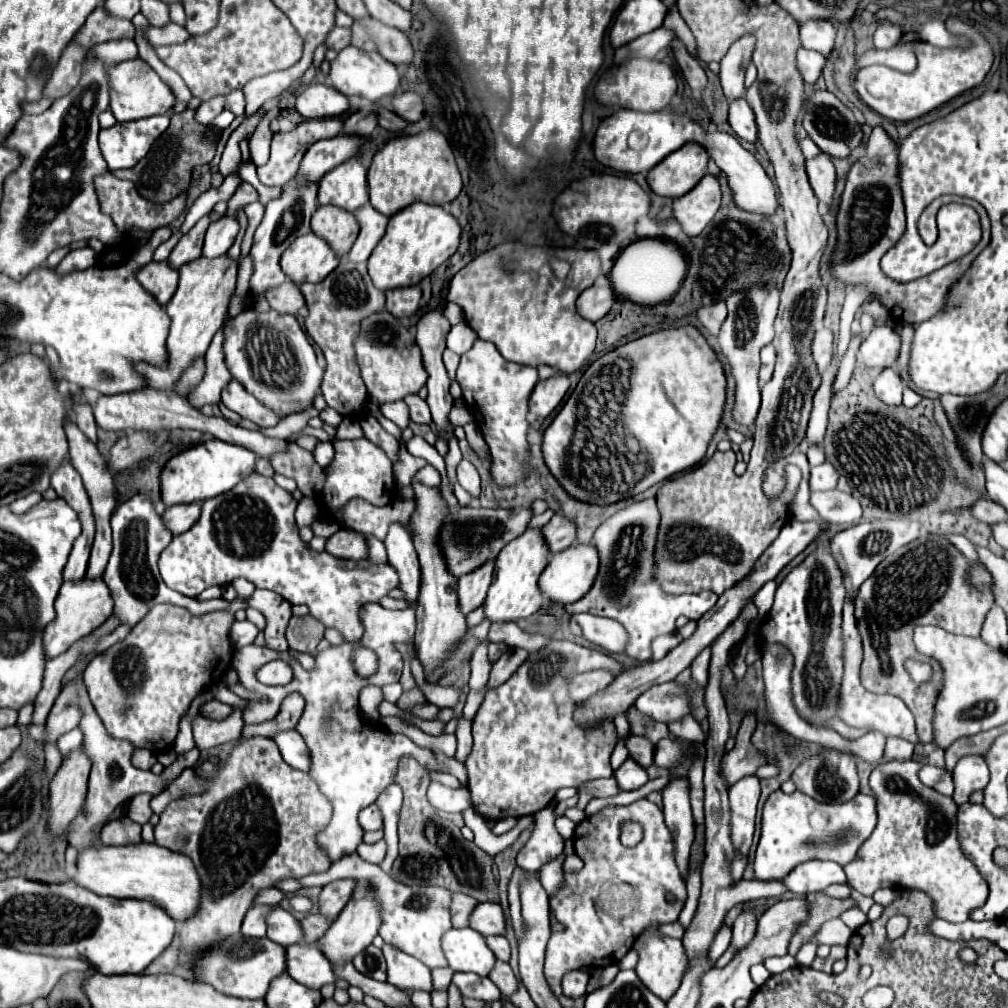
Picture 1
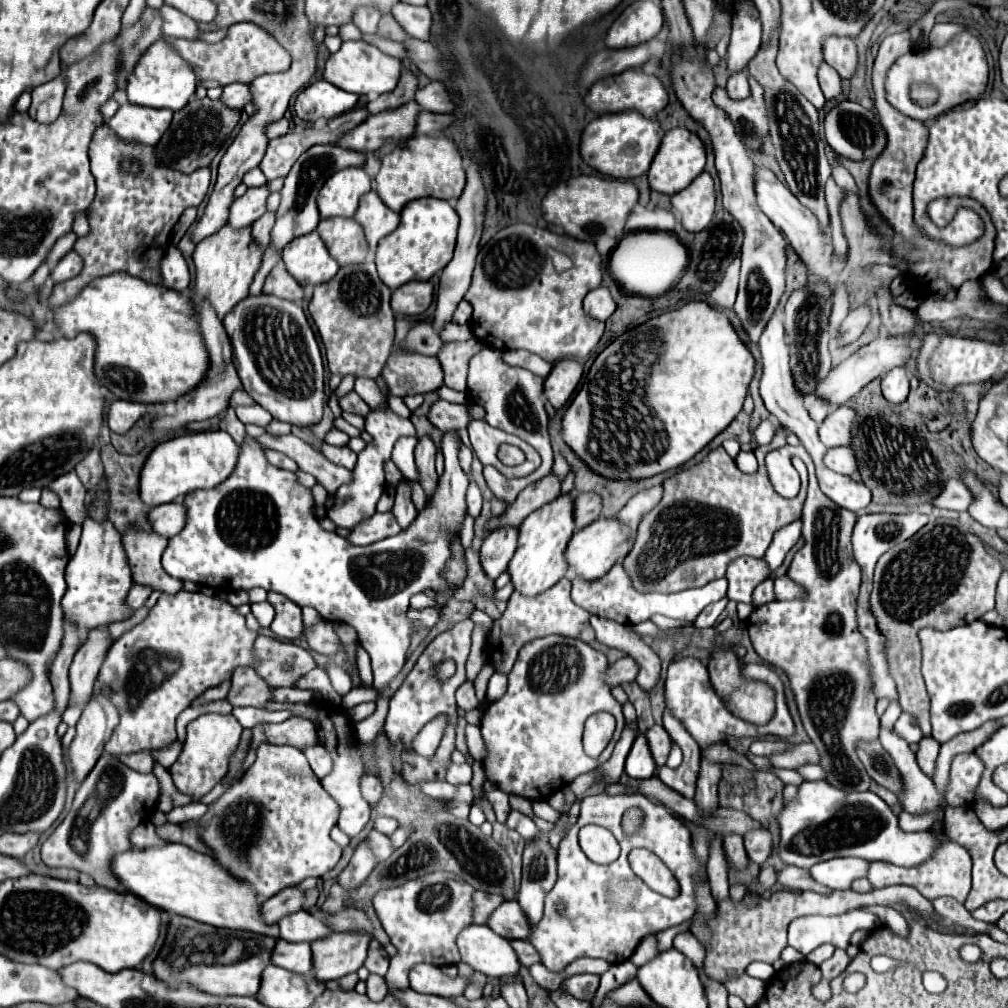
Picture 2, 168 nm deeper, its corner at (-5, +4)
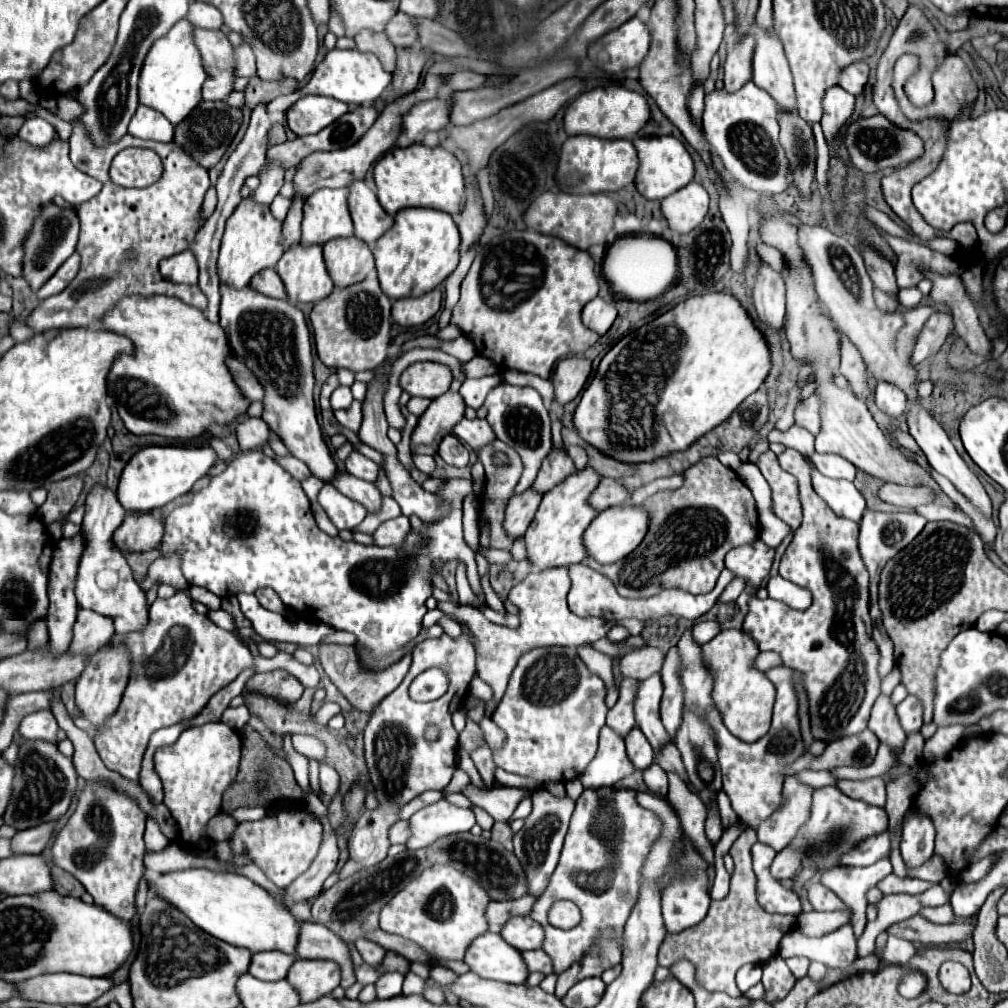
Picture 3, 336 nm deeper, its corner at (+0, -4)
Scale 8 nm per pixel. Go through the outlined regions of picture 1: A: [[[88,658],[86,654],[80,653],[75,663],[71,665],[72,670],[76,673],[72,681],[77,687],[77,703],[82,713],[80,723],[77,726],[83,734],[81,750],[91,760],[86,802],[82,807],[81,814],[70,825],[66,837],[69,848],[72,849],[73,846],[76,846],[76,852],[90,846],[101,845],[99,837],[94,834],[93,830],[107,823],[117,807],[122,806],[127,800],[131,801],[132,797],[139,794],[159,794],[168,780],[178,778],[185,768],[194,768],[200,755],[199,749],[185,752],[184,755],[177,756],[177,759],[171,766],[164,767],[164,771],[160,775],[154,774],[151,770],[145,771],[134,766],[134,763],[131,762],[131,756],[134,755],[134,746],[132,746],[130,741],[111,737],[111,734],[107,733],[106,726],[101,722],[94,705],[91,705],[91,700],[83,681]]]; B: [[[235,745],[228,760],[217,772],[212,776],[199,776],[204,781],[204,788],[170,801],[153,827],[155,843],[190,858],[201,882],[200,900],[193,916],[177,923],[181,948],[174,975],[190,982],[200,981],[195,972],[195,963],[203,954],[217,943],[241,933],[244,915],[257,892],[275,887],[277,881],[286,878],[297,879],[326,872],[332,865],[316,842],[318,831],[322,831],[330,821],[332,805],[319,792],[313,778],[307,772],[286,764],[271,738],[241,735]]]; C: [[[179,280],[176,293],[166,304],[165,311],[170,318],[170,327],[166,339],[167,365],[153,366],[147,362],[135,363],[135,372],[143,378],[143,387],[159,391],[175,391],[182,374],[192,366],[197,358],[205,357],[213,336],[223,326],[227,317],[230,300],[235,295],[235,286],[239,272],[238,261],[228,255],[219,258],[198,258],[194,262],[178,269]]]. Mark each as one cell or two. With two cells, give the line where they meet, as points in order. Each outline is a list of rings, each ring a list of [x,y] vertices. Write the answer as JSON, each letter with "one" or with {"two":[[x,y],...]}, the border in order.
{"A":"one","B":"one","C":"one"}

